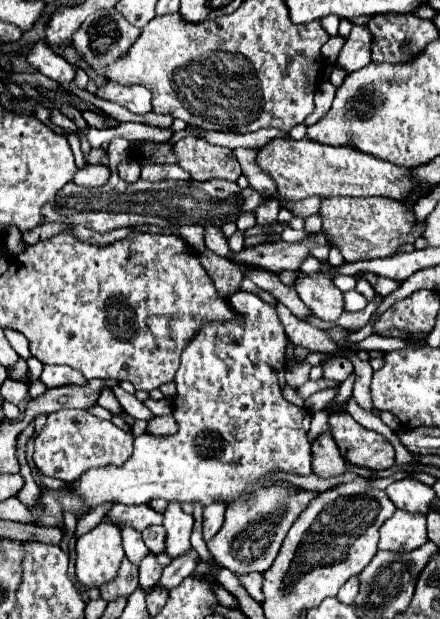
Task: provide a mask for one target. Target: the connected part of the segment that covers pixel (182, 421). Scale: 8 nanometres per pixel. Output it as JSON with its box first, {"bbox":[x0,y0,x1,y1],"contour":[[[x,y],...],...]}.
{"bbox":[30,292,310,526],"contour":[[[236,292],[230,296],[232,308],[240,312],[244,318],[230,320],[224,324],[212,324],[200,332],[200,336],[192,338],[188,348],[182,352],[180,368],[174,376],[176,382],[176,398],[174,398],[174,420],[178,424],[178,432],[170,436],[154,436],[142,434],[134,438],[134,452],[122,466],[104,466],[104,468],[90,468],[78,480],[68,484],[66,490],[52,490],[40,488],[38,502],[40,506],[30,506],[34,520],[38,526],[64,526],[64,514],[84,516],[90,510],[98,508],[100,504],[148,504],[154,498],[164,498],[166,502],[178,504],[232,504],[236,498],[248,494],[252,496],[260,488],[278,486],[284,488],[288,494],[298,492],[300,488],[286,482],[276,480],[276,474],[298,474],[310,476],[310,444],[308,444],[308,430],[310,430],[310,412],[298,408],[284,400],[282,390],[278,386],[278,370],[286,366],[286,332],[280,324],[276,310],[262,302],[252,292]]]}

